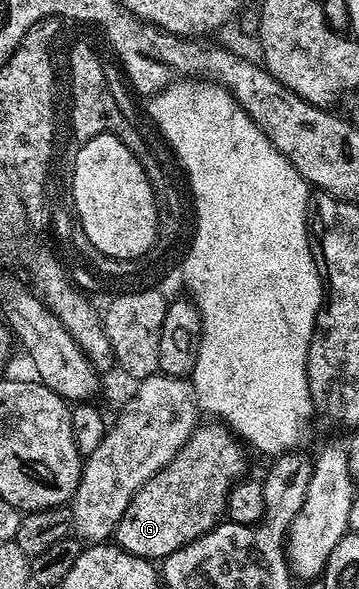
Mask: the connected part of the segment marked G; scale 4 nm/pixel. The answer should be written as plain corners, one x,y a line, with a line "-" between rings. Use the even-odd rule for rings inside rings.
177,464
171,470
167,468
167,472
171,472
167,476
161,476
161,471
155,472
135,492
134,498
127,505
127,510
112,535
116,545
122,550
140,558
164,560
168,554
191,544
222,521
225,505
219,498
223,492
221,490
223,482
215,482
219,478
207,478
207,476
203,478
199,476
199,480
195,480
193,476
189,478
185,476
183,478
185,484
181,486
181,468
179,470
177,468
179,468

